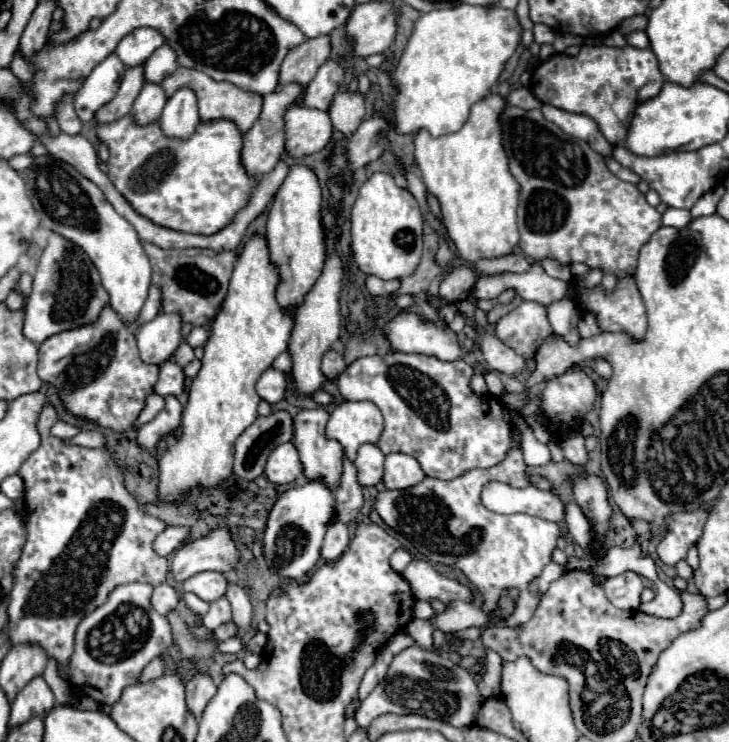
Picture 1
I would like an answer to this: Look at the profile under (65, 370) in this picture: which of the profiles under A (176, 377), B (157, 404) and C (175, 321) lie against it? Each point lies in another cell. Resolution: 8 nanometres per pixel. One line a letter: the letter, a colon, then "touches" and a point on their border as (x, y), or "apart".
A: touches (157, 378)
B: touches (144, 408)
C: touches (139, 350)

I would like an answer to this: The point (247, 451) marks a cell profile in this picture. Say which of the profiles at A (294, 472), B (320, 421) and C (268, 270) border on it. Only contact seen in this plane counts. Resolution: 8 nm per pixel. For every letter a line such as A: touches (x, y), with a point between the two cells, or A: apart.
A: touches (271, 452)
B: touches (293, 429)
C: touches (235, 442)

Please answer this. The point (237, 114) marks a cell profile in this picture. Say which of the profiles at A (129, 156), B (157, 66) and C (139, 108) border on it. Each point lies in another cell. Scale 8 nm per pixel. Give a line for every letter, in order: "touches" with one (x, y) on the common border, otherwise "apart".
A: touches (225, 119)
B: touches (169, 75)
C: touches (164, 90)

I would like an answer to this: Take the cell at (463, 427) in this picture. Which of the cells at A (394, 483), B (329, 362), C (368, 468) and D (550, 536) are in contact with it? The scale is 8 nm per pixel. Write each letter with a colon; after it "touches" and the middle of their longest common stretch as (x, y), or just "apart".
A: touches (413, 457)
B: touches (339, 374)
C: touches (380, 449)
D: touches (463, 473)

